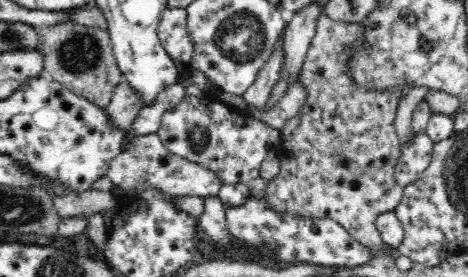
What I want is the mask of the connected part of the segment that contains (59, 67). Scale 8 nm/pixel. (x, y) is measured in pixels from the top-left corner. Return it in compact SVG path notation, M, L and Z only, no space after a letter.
M75 22L48 26L44 31L43 47L45 74L77 96L105 109L111 102L115 87L124 76L113 54L107 29L78 25Z

